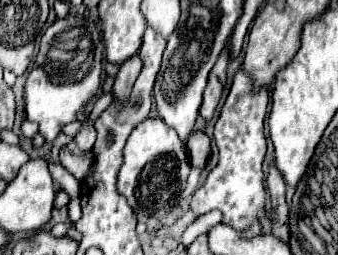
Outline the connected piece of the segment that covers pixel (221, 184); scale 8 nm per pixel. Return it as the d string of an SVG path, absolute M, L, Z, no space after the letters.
M239 70L235 74L229 96L227 96L227 100L221 108L219 120L215 124L215 142L217 142L217 148L219 148L219 164L207 174L203 186L193 194L193 200L191 200L191 210L197 216L217 208L217 210L223 212L223 224L227 224L235 230L243 230L255 218L259 218L263 222L263 232L265 234L271 232L271 220L269 220L267 210L265 210L265 186L263 186L265 174L263 174L263 168L261 168L261 162L263 162L265 150L267 150L265 136L263 136L263 120L265 120L265 112L267 112L267 102L269 102L269 90L253 94L251 86L249 86L249 78L243 74L243 70Z

